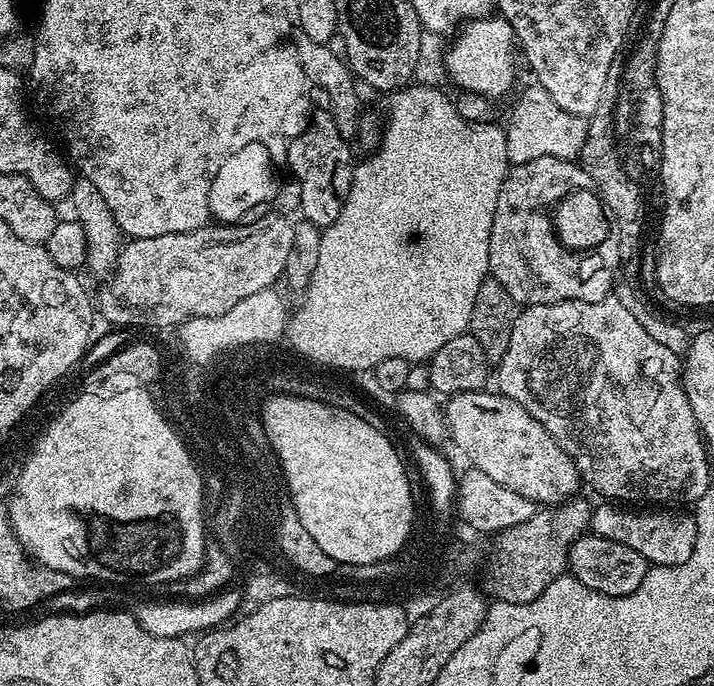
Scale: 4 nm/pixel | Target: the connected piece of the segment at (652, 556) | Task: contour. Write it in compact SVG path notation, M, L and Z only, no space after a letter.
M600 502L592 509L590 532L593 536L610 538L610 542L622 542L630 550L638 550L649 565L674 566L686 562L694 550L696 541L696 518L688 510L640 510L631 512L631 507L617 506L612 502Z

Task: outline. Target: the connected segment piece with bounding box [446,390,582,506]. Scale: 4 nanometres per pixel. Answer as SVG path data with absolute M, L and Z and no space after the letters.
M488 391L460 392L447 401L446 419L451 439L456 439L457 446L472 459L475 468L482 470L482 474L490 474L494 482L522 494L522 498L530 498L544 506L573 499L579 493L576 491L582 488L582 481L576 463L569 458L564 447L518 402L499 391Z

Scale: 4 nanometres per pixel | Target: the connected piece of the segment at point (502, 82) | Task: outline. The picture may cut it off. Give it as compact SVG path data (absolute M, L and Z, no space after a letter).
M493 14L482 20L471 20L459 33L456 45L449 47L446 52L446 66L453 80L460 88L465 88L468 92L477 92L480 96L500 96L512 84L512 79L516 76L516 56L512 53L514 48L514 37L512 27L506 23L499 15Z

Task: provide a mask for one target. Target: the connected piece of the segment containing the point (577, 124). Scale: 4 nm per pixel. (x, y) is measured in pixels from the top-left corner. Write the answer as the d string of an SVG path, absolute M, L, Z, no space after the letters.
M531 86L520 96L512 117L506 123L506 154L509 165L525 164L534 158L553 156L563 160L572 160L579 157L586 142L588 123L587 119L574 114L568 114L554 102L554 98L539 86Z

